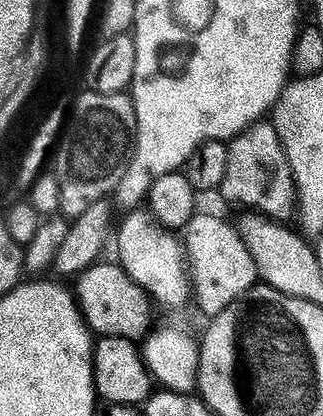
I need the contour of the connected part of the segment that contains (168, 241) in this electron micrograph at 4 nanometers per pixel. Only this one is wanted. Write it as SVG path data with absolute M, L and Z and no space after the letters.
M136 209L126 212L122 216L123 224L119 227L119 256L118 262L127 270L129 277L137 281L147 290L156 304L163 307L183 307L192 302L193 286L192 276L189 274L188 258L185 254L184 244L174 230L163 227L156 221L155 216L147 209Z

